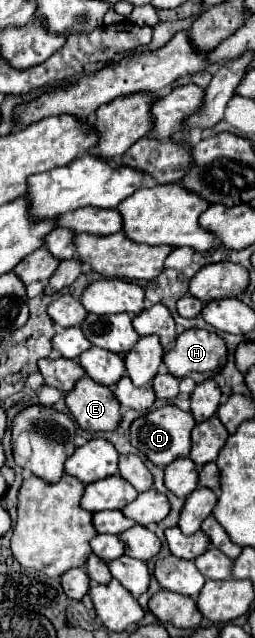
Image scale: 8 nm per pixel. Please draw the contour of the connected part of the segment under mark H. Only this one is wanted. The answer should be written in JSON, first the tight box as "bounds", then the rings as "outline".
{"bounds":[163,328,227,382],"outline":[[[191,328],[177,336],[175,346],[165,352],[163,364],[175,378],[203,382],[221,368],[223,356],[227,356],[227,346],[221,336],[209,330]]]}

